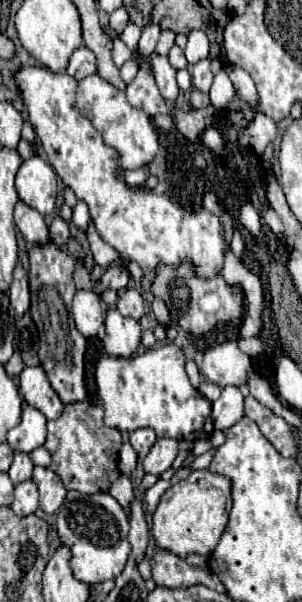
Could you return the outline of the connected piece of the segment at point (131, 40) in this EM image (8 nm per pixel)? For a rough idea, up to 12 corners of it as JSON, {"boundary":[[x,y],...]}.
{"boundary":[[129,22],[121,34],[121,40],[135,50],[141,28]]}

